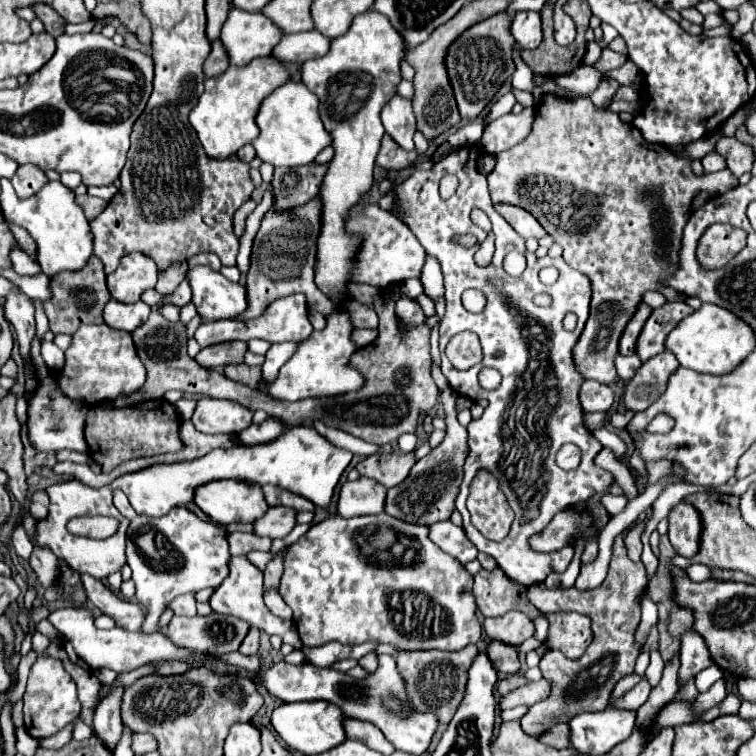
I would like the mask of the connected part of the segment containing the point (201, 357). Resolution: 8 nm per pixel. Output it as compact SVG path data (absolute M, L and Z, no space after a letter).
M222 342L222 344L202 348L196 354L196 360L198 360L198 364L202 364L202 368L242 364L246 350L248 350L248 344L244 344L244 342Z

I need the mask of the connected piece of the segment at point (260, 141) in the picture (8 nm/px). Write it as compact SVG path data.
M288 82L274 90L262 102L256 120L260 126L260 136L252 142L252 146L256 148L256 156L272 166L294 168L310 164L326 146L332 144L332 136L320 120L318 96L314 96L302 82Z

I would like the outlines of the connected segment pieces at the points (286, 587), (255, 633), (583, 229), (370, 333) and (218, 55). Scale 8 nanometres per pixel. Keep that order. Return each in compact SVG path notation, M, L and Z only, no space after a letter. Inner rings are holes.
M388 514L378 516L354 516L354 518L340 518L330 516L318 524L314 524L298 542L286 548L284 552L284 574L280 580L280 596L282 600L292 608L294 612L294 624L300 634L302 646L316 648L326 642L340 642L340 644L362 644L366 640L378 640L398 646L398 650L460 650L468 644L476 644L478 636L482 634L482 626L476 618L476 600L472 594L472 580L474 576L450 554L440 550L430 538L428 538L428 526L416 526L402 520L396 520ZM370 524L378 526L390 526L396 534L404 534L416 542L416 558L412 558L410 564L398 564L398 566L386 566L378 562L372 552L368 550L370 544L366 544L364 532ZM394 592L418 592L424 594L432 606L434 616L426 626L414 626L414 628L400 628L390 612L390 594Z
M250 628L250 632L246 634L246 640L240 644L240 652L242 654L256 654L258 652L258 636L260 636L260 630L258 628Z
M548 98L542 106L536 108L536 120L530 136L514 148L498 154L498 162L488 174L492 202L522 204L522 208L526 208L544 226L554 242L562 246L564 262L586 274L592 284L590 318L578 344L574 346L574 362L584 378L598 380L602 384L614 384L614 358L618 354L618 340L630 322L630 316L634 316L638 310L644 292L656 290L670 302L684 300L678 290L664 286L664 280L668 280L678 270L678 252L682 248L682 230L688 222L690 202L700 190L716 196L739 184L729 169L705 177L696 176L690 168L694 158L704 158L704 154L714 152L714 146L722 136L724 132L718 128L710 132L710 136L702 136L702 140L690 142L684 156L678 156L664 144L646 142L638 128L622 122L616 112L594 108L590 98L578 98L574 102Z
M355 328L352 332L352 341L356 348L363 348L371 344L377 337L377 329L358 329Z
M214 40L212 42L212 52L204 64L204 74L206 78L212 78L212 76L218 76L222 74L226 68L228 68L228 60L226 60L226 50L222 48L222 42L220 40Z

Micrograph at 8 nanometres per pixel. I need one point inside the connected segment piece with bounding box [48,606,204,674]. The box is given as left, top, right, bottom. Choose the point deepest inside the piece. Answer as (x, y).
(121, 651)

